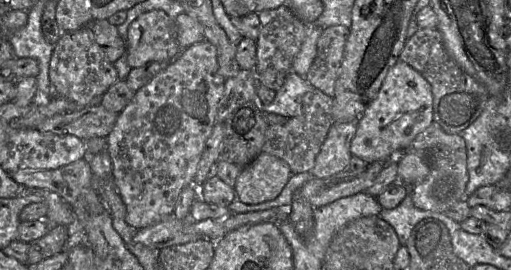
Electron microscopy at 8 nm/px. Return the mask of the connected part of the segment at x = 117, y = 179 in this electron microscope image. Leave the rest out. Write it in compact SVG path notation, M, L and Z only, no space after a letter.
M203 40L182 49L179 55L170 61L148 84L135 92L132 101L118 114L114 128L106 137L107 153L111 159L111 177L113 183L126 208L125 221L131 227L135 229L145 228L171 216L180 192L185 186L193 183L205 143L216 122L218 105L224 93L224 83L225 78L219 73L216 48L209 41Z

